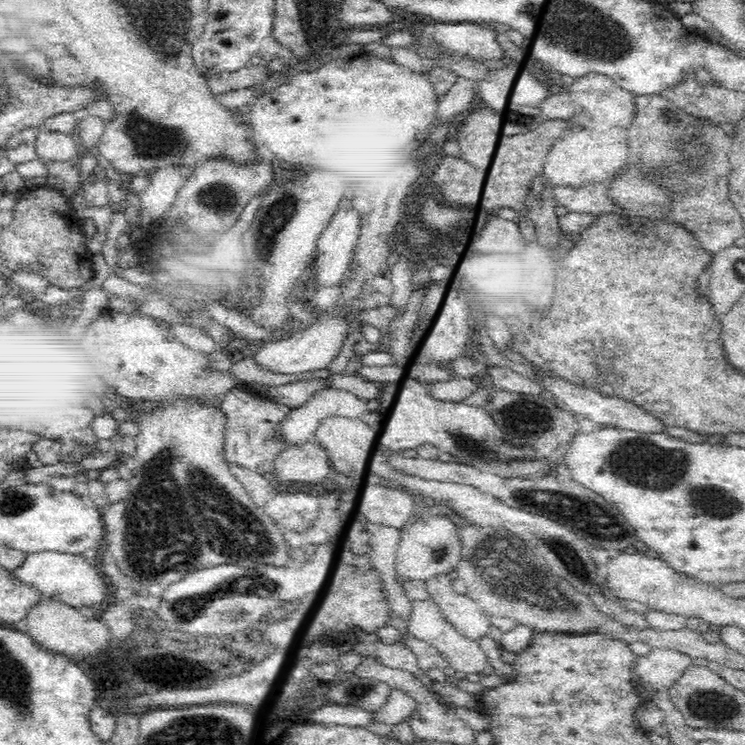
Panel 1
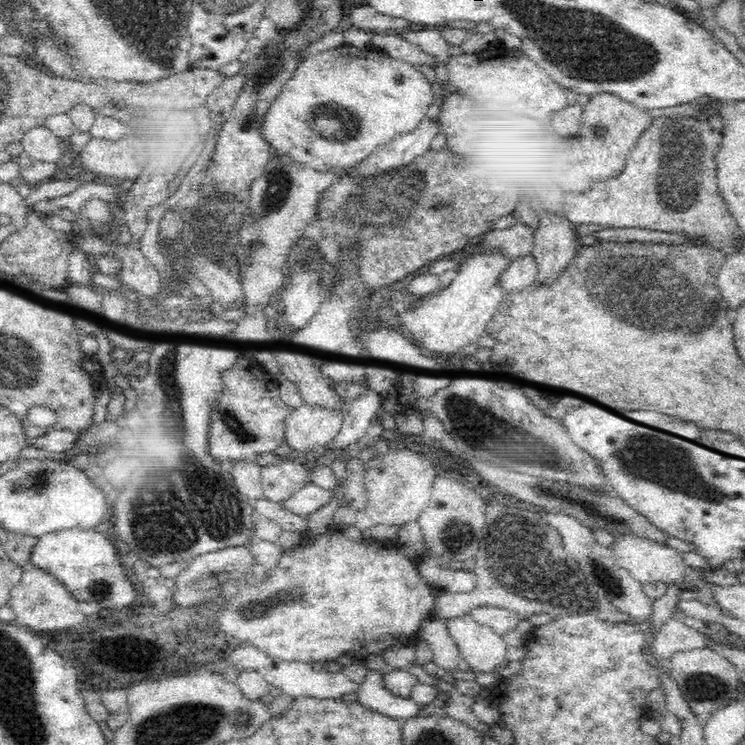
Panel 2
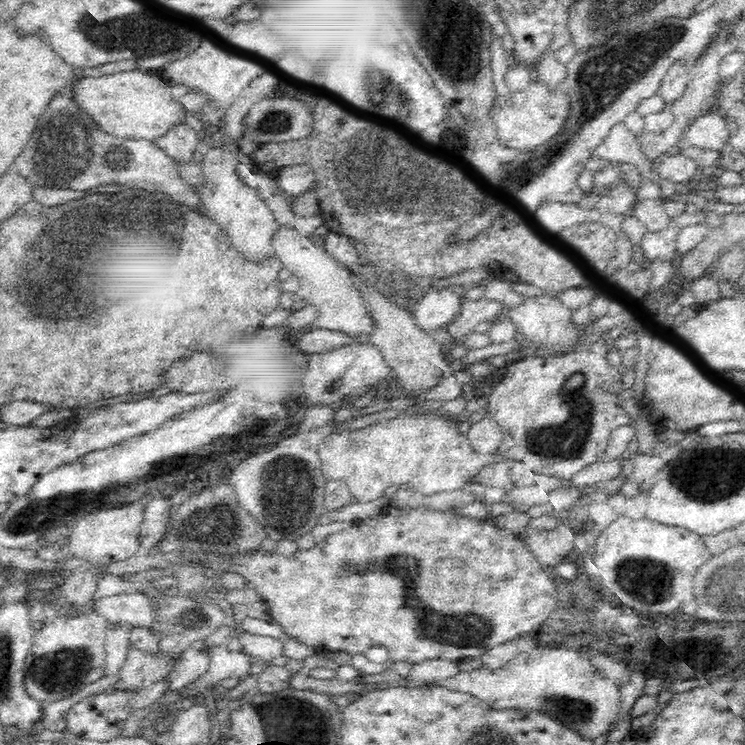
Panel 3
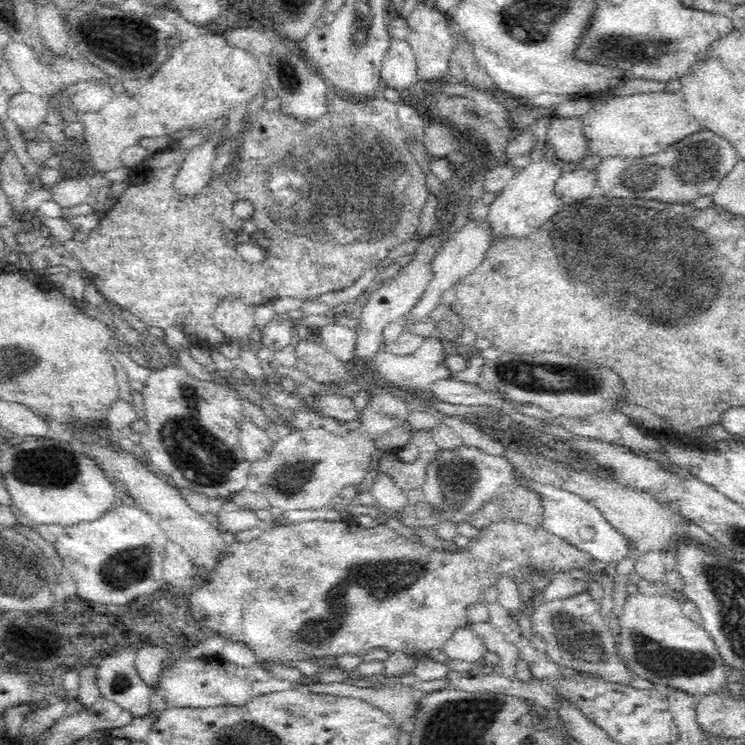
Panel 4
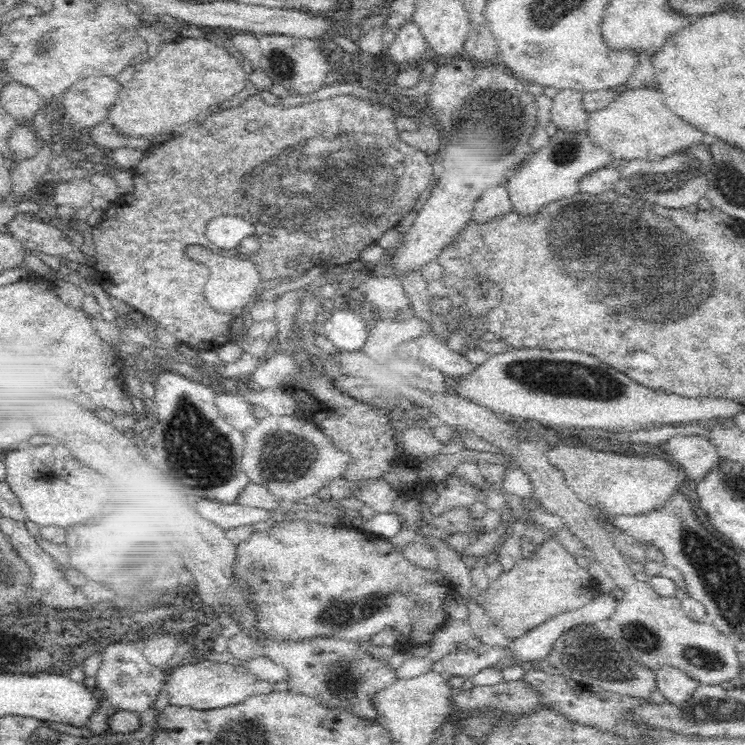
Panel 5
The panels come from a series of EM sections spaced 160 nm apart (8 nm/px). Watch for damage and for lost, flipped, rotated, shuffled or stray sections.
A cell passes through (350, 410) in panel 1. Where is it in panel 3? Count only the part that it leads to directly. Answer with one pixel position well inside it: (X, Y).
(321, 278)

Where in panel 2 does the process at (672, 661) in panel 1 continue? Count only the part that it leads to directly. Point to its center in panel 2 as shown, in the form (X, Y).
(674, 636)

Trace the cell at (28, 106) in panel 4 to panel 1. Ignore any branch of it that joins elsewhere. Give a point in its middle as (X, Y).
(52, 146)

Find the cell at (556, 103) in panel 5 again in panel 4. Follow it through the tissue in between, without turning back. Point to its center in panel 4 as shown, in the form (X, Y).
(566, 136)

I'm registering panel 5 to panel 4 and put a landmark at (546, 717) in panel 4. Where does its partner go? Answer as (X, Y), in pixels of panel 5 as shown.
(544, 722)

